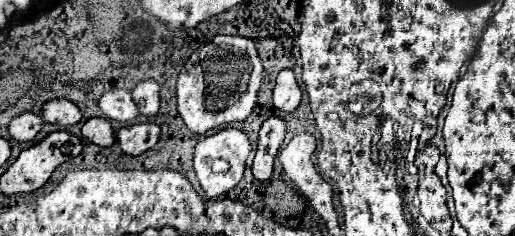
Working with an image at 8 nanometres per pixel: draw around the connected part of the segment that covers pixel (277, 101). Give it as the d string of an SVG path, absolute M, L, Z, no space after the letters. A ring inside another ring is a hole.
M291 70L279 72L273 88L273 108L289 114L299 106L299 102L301 102L301 90L297 86L295 74Z

